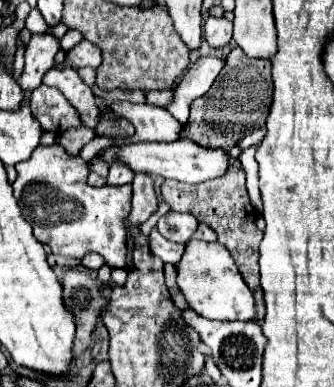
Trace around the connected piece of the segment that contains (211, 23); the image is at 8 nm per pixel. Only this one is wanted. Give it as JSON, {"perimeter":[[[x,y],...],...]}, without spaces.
{"perimeter":[[[210,16],[204,22],[204,40],[210,46],[226,46],[232,40],[232,22],[226,18]]]}

